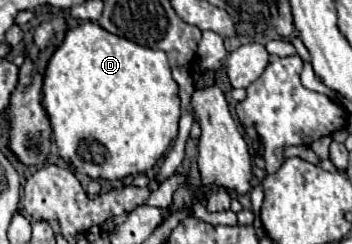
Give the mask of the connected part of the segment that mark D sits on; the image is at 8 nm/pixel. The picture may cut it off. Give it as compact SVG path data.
M85 22L75 28L71 28L65 34L63 44L57 48L57 52L51 56L45 82L43 82L43 106L47 110L51 128L53 128L53 138L55 144L59 146L59 156L73 166L77 172L87 174L93 180L123 180L127 176L137 176L137 174L147 174L149 170L155 168L159 158L169 150L173 140L177 138L177 128L179 128L179 118L181 118L181 102L179 102L179 86L171 76L171 66L167 62L167 56L163 50L153 50L147 46L139 46L127 38L119 38L107 30L103 30L97 22Z

